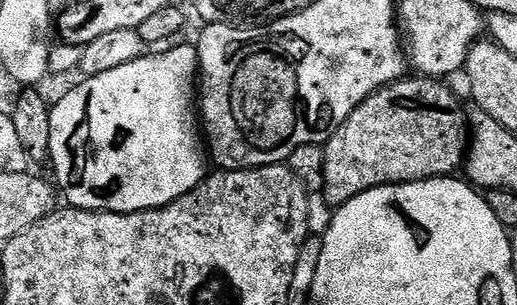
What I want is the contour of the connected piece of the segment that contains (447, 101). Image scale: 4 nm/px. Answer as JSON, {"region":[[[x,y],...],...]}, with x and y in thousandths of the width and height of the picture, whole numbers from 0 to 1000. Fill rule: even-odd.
{"region":[[[789,246],[778,266],[764,266],[756,279],[747,279],[741,292],[731,292],[721,311],[714,311],[714,325],[706,325],[706,338],[698,338],[698,351],[691,351],[691,364],[683,364],[683,377],[675,377],[675,390],[667,390],[667,403],[660,403],[660,416],[652,416],[652,430],[632,452],[625,475],[629,561],[625,564],[621,633],[623,643],[632,643],[632,659],[640,669],[640,679],[654,679],[675,666],[675,652],[739,607],[774,607],[776,600],[799,600],[801,593],[828,593],[839,580],[868,580],[886,570],[897,551],[905,485],[907,384],[899,357],[896,370],[886,325],[880,321],[878,298],[855,262],[816,246]]]}

